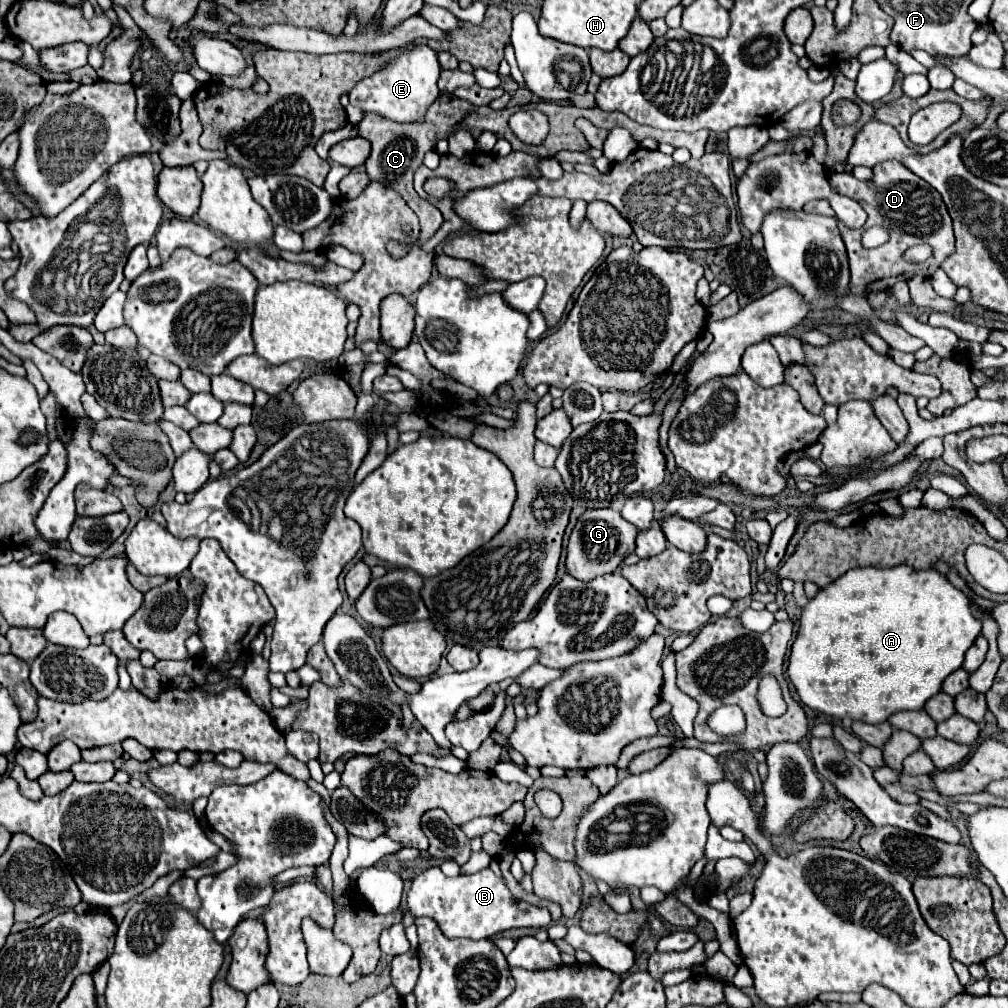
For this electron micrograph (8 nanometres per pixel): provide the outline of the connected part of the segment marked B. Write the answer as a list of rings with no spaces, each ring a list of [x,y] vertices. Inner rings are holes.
[[[430,867],[420,873],[408,891],[408,913],[418,917],[434,919],[446,937],[470,937],[470,939],[490,939],[496,933],[516,929],[516,927],[540,927],[550,925],[548,909],[520,903],[508,891],[504,879],[496,877],[492,869],[482,869],[474,875],[446,877],[438,867]]]

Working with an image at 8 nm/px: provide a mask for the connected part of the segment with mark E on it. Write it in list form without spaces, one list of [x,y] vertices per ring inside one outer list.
[[[430,47],[412,49],[398,59],[394,59],[386,69],[376,71],[372,77],[362,79],[356,87],[348,93],[350,105],[360,107],[364,113],[378,113],[388,117],[396,123],[420,123],[426,117],[428,107],[438,99],[438,77],[440,77],[440,63],[436,53]]]

